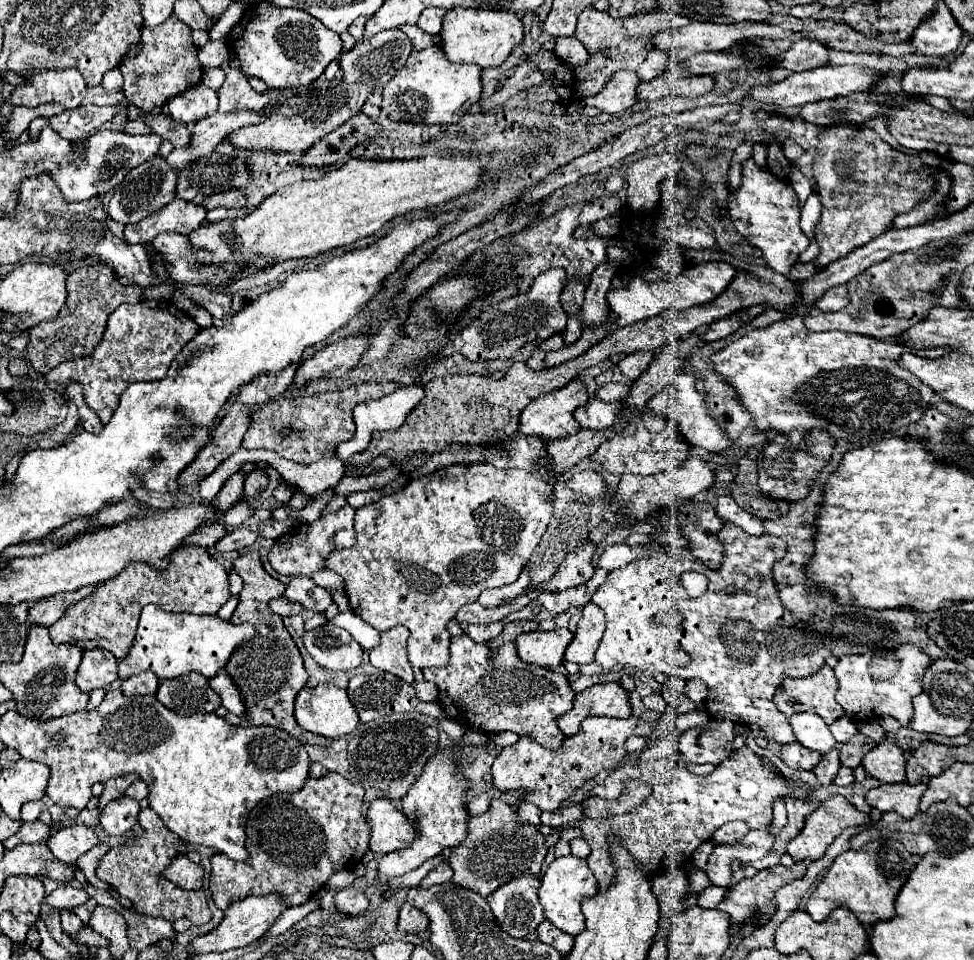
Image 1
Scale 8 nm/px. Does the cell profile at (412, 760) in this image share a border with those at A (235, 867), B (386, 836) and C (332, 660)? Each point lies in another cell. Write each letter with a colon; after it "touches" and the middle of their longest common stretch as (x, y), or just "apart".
A: touches (347, 779)
B: touches (386, 798)
C: apart

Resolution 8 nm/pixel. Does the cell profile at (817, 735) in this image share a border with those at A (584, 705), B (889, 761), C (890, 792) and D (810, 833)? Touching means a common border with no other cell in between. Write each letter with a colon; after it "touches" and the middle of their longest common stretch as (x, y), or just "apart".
A: apart
B: apart
C: apart
D: apart

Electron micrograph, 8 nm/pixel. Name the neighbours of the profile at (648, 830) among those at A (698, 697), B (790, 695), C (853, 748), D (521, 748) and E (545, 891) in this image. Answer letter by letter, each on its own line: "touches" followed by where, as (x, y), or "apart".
A: apart
B: apart
C: apart
D: touches (551, 810)
E: touches (592, 872)

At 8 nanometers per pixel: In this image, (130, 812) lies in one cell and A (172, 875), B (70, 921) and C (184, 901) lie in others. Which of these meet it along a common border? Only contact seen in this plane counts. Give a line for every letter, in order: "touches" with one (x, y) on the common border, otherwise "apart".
A: apart
B: apart
C: touches (137, 816)

